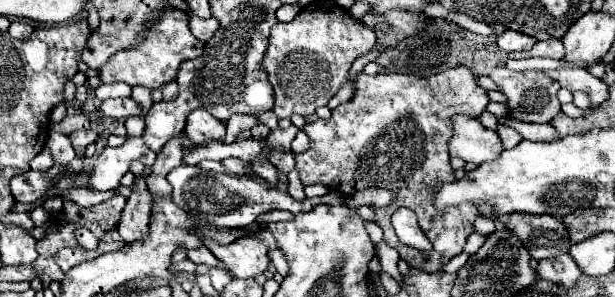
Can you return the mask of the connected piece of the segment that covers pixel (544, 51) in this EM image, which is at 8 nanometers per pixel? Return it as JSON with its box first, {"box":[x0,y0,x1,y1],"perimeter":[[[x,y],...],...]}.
{"box":[511,39,565,59],"perimeter":[[[547,39],[547,41],[539,41],[531,51],[527,53],[511,53],[511,59],[525,59],[525,57],[551,57],[551,59],[563,59],[565,47],[561,43],[561,39]]]}

